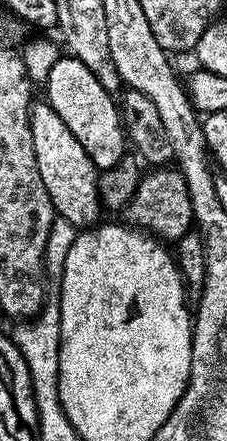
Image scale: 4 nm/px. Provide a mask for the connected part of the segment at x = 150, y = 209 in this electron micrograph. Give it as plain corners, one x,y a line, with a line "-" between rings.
159,165
148,170
137,185
137,193
126,203
121,212
124,227
136,227
146,231
167,245
174,245
195,227
193,201
189,201
189,189
185,177
174,166

